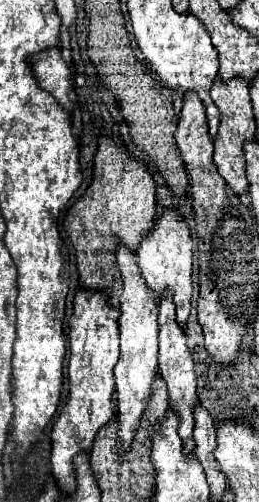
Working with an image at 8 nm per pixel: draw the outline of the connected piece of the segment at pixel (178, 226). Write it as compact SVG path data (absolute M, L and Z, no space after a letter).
M175 207L167 209L165 213L159 215L159 221L155 223L153 231L143 239L141 247L137 249L137 259L139 259L139 269L141 275L145 279L145 283L151 287L151 291L155 291L155 299L161 301L161 297L165 297L163 293L169 289L173 295L173 303L177 307L177 323L179 327L185 331L187 329L187 317L189 317L189 309L191 309L191 269L193 269L193 251L191 251L191 235L189 229L185 225L185 221L181 219L181 215L177 213Z

